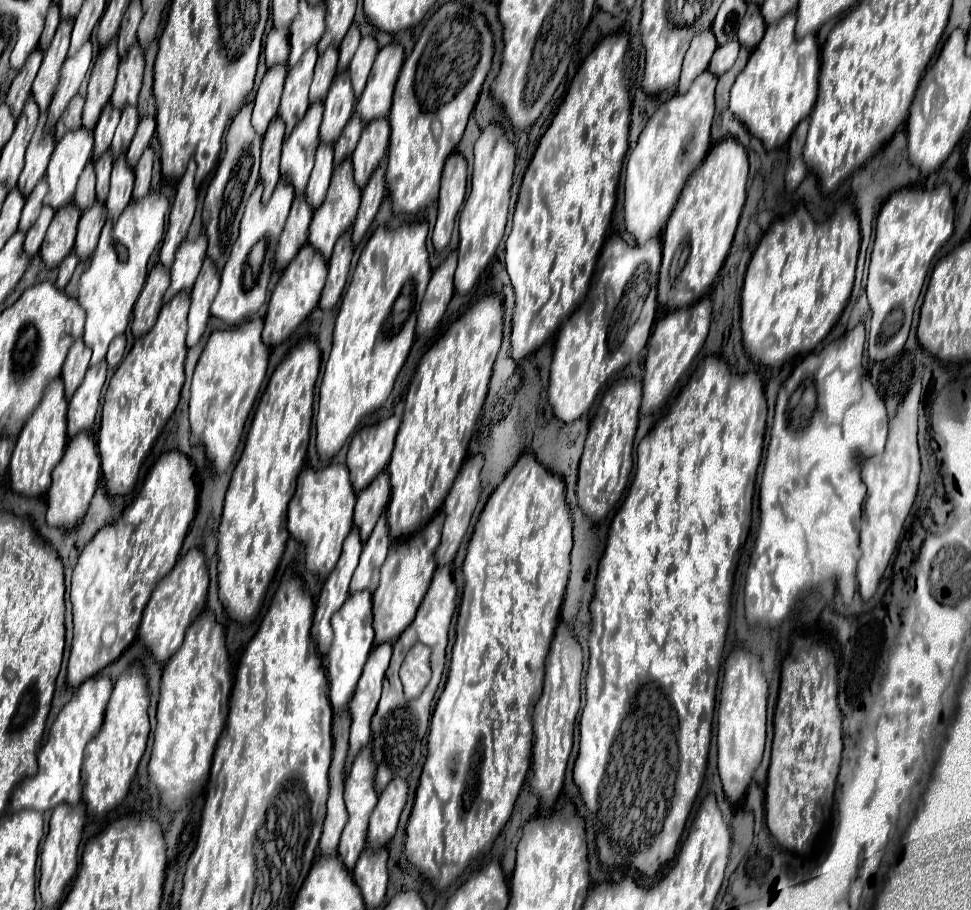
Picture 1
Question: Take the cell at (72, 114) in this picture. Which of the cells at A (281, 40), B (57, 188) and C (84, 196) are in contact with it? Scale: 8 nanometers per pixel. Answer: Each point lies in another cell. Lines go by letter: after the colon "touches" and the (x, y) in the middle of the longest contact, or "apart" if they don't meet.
A: apart
B: touches (73, 130)
C: apart

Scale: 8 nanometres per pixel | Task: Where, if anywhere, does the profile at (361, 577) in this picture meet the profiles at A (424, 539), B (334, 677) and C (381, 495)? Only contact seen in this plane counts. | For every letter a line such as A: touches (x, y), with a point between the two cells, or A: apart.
A: touches (378, 576)
B: touches (361, 590)
C: touches (373, 527)

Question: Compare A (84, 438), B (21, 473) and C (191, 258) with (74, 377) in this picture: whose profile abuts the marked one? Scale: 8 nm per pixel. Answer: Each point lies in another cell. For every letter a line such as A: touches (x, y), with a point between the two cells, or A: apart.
A: apart
B: touches (63, 387)
C: apart

